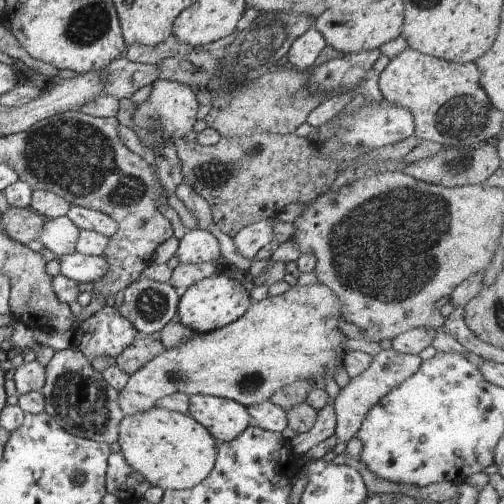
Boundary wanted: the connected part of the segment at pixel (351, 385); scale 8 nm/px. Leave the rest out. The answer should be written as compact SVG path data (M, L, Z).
M382 349L372 362L360 375L350 379L350 382L340 389L340 394L334 400L334 410L336 410L337 425L335 435L339 442L348 442L350 438L360 430L360 426L366 418L366 414L386 396L390 390L400 386L406 378L414 376L420 368L422 360L419 355L407 355L396 352L394 349Z

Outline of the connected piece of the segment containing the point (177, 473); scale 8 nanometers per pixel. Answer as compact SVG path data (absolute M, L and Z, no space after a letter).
M162 407L123 417L117 440L128 466L144 476L151 486L165 490L194 488L210 474L215 464L217 441L197 420Z

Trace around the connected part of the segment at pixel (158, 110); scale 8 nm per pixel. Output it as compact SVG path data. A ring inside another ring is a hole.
M157 78L152 83L152 90L148 99L136 104L134 113L131 115L132 129L137 133L138 139L143 146L155 151L162 146L175 146L174 140L185 140L185 136L192 132L194 123L198 119L198 109L200 108L198 98L194 94L194 89L176 80Z

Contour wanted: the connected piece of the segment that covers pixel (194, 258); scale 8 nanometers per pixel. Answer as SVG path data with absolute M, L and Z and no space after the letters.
M201 228L190 229L179 240L175 255L179 262L201 263L221 261L221 250L219 240L209 231Z

